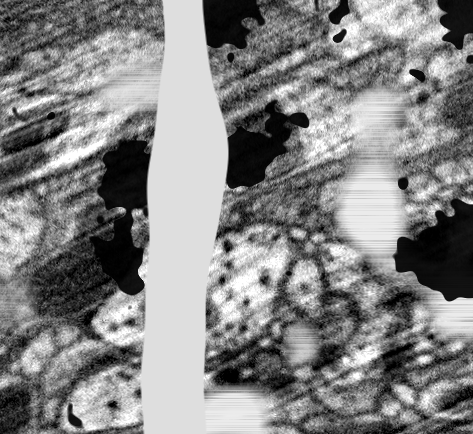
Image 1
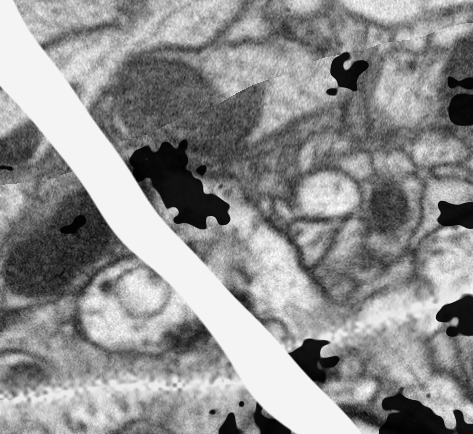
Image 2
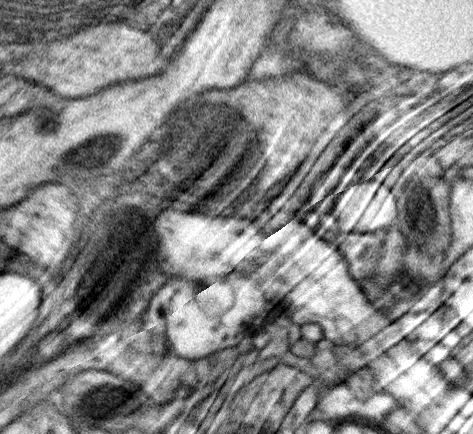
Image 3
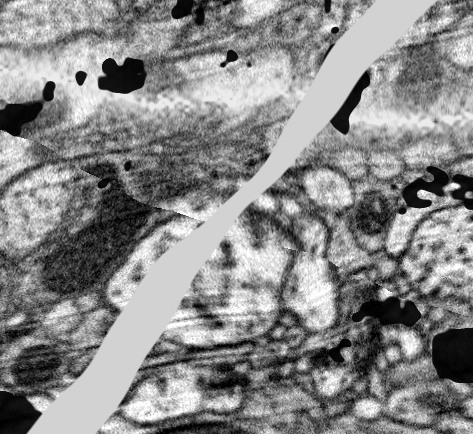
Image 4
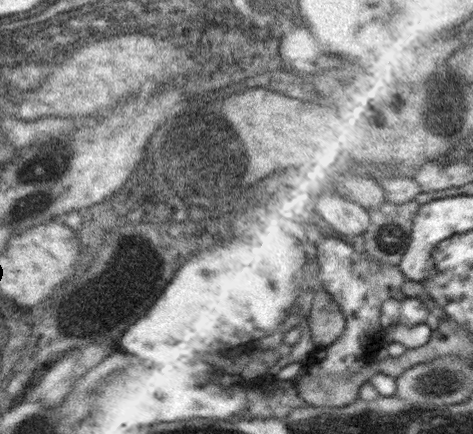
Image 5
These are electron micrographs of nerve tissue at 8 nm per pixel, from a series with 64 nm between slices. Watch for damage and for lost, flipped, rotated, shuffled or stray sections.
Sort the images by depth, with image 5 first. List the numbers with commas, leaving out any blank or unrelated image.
5, 1, 4, 2, 3

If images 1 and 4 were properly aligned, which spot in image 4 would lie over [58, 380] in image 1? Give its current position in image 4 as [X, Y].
[79, 345]

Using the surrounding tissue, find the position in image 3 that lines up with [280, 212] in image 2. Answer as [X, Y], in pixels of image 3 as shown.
[327, 227]

